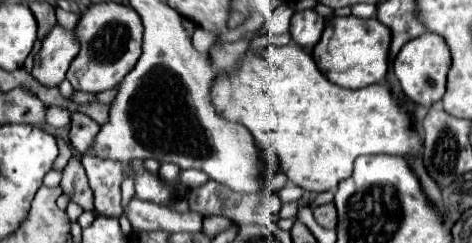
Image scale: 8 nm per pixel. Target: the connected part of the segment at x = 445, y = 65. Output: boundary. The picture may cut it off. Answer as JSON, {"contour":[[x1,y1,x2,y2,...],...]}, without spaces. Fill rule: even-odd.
{"contour":[[425,32,423,36,407,42,393,62,395,76,401,84,407,100,413,102,413,104,425,106,425,108,429,108,433,102,443,98,449,66,451,66,451,54,449,54,445,40,437,34,431,34,431,32]]}

